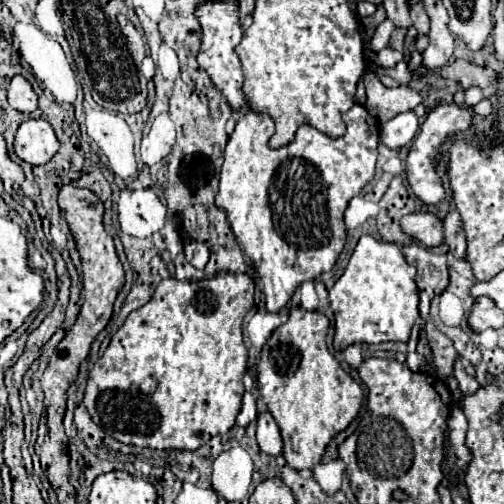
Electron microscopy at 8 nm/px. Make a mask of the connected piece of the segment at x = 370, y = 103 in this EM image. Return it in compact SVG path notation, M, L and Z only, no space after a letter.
M366 72L364 84L366 84L366 96L368 96L366 110L380 122L394 118L396 114L414 110L422 102L422 96L408 86L386 88L374 72Z

